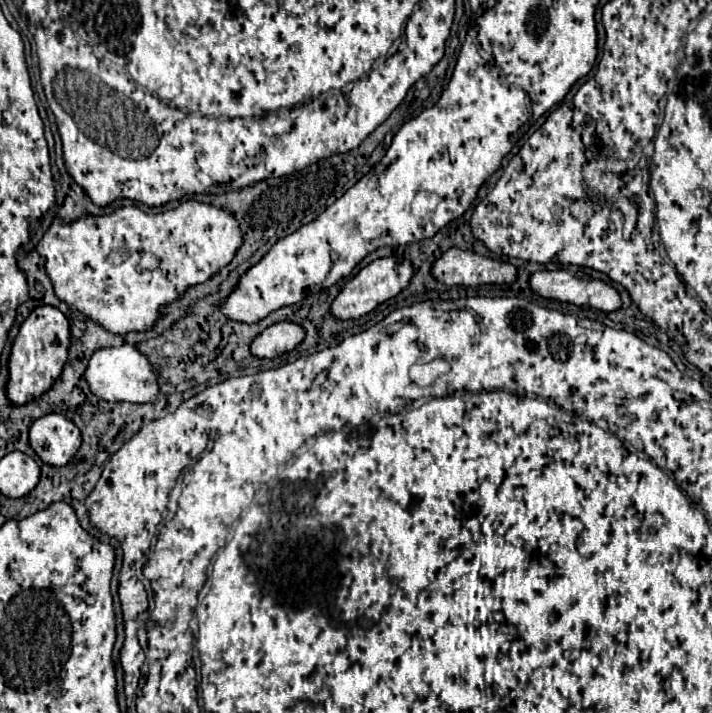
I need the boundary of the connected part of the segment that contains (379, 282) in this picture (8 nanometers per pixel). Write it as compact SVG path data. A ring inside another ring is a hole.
M397 257L377 259L377 261L369 263L367 267L363 267L353 279L349 279L341 287L339 295L331 303L331 313L337 319L359 319L363 315L367 315L369 311L373 311L377 305L395 297L401 289L405 289L409 285L411 277L413 277L413 267L411 267L409 261L403 261L403 259L397 259Z

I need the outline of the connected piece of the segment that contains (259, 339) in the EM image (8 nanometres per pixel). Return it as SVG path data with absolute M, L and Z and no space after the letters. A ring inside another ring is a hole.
M281 321L275 323L267 329L263 329L249 345L249 351L253 357L259 359L273 359L283 355L285 351L295 349L305 337L303 327L299 327L297 323L291 321Z

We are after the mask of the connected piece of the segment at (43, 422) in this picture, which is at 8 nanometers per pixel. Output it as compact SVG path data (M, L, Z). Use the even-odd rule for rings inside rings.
M51 413L33 421L29 429L29 445L43 463L61 467L67 465L81 447L81 433L65 415Z

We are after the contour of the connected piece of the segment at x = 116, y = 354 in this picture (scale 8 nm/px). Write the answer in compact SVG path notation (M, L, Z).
M125 343L121 347L97 349L85 369L85 381L91 391L105 401L129 401L129 403L147 403L155 401L159 395L159 383L153 367L147 357L133 345Z

